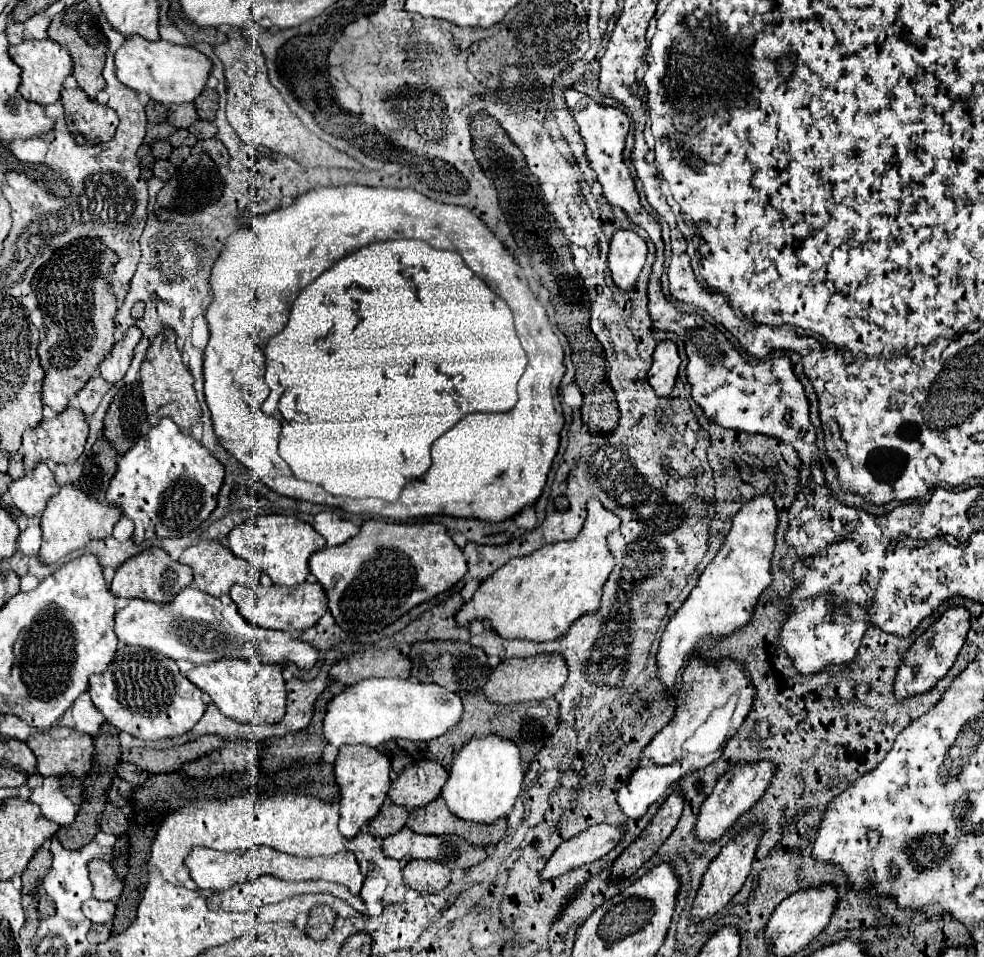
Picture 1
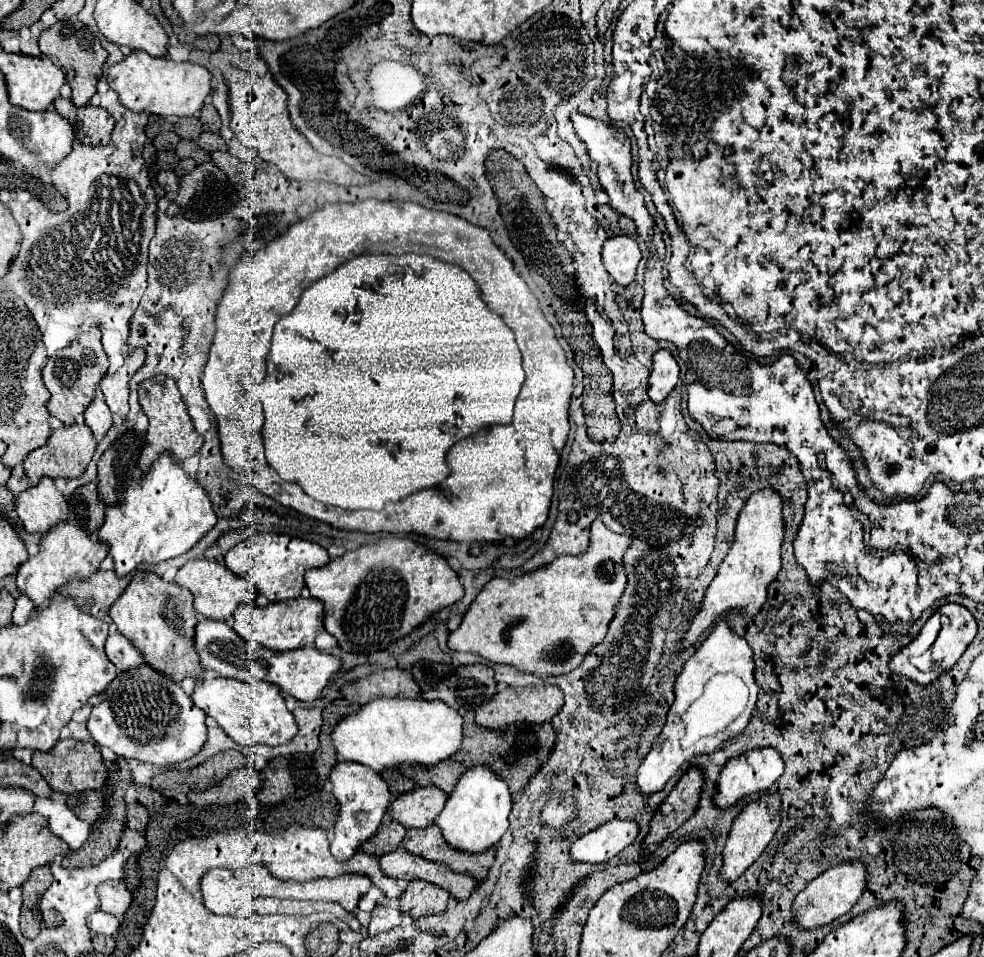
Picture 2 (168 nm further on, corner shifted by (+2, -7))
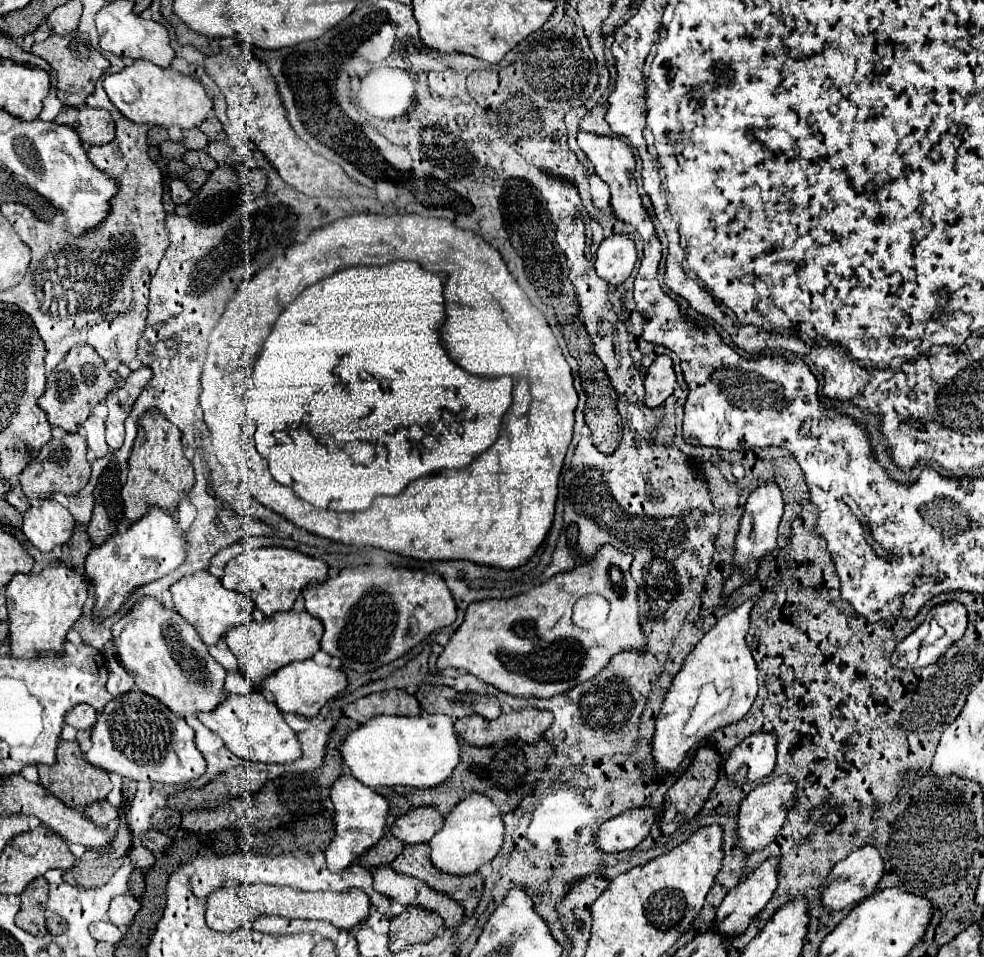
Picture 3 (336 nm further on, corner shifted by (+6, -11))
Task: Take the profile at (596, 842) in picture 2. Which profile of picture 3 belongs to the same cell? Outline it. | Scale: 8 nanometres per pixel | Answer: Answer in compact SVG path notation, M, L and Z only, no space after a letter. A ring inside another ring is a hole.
M637 807L609 819L597 833L597 847L607 853L635 849L649 835L653 817L655 809Z

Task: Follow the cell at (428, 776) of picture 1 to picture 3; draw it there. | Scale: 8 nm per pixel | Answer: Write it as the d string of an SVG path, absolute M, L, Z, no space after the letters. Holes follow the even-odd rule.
M419 807L395 819L391 833L407 845L417 845L417 843L429 843L433 835L441 829L441 825L443 817L435 807Z

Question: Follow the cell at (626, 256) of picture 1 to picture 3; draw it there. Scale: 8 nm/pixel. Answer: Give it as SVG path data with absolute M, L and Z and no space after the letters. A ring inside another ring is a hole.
M611 235L599 245L595 269L609 285L621 285L631 275L635 261L635 243L627 235Z

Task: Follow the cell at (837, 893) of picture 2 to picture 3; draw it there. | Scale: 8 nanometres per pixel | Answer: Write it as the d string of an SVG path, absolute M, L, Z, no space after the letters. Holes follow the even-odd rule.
M867 845L867 847L861 847L861 849L853 851L851 855L847 855L843 861L839 861L831 869L831 873L827 875L827 879L821 887L825 909L839 911L843 907L851 907L851 905L861 903L865 897L869 897L875 891L875 887L877 887L879 879L883 877L883 873L885 873L885 863L883 863L881 853L875 847Z

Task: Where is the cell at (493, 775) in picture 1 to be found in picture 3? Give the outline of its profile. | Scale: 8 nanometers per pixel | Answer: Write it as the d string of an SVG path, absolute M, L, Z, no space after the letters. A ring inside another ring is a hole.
M471 793L467 795L447 817L443 829L429 841L431 847L431 863L449 875L473 875L479 871L483 863L493 861L503 845L503 821L497 807L491 803L489 797Z

